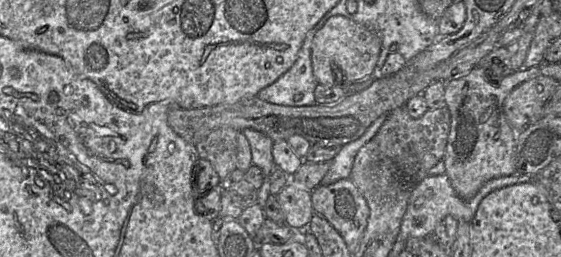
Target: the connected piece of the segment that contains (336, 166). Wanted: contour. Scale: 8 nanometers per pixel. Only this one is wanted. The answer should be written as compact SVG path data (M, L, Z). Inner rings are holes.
M388 114L379 116L357 140L345 144L331 161L330 168L321 180L321 185L330 185L341 179L350 179L355 156L359 149L369 142L381 126L385 123Z

